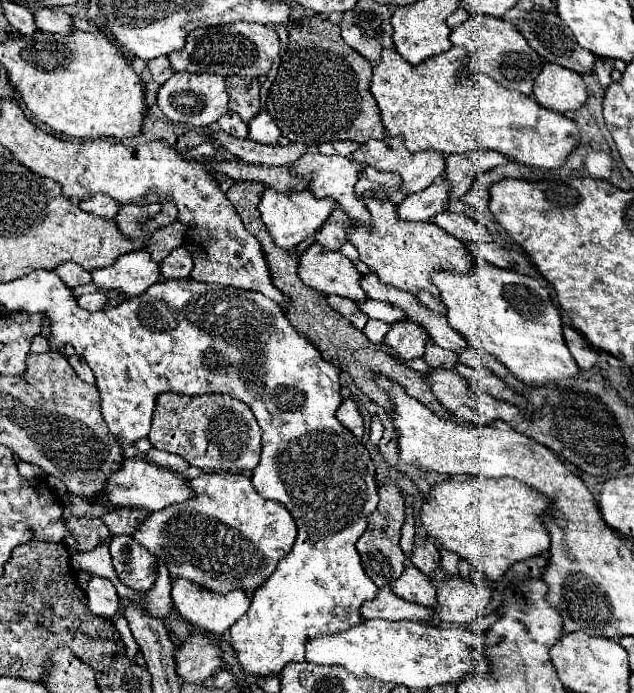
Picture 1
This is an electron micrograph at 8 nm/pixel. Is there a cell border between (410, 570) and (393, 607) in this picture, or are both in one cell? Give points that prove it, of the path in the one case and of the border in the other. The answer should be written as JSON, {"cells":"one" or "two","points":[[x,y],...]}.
{"cells":"two","points":[[390,587],[390,589],[399,598],[403,598],[403,600],[406,600],[407,602],[420,604],[421,606],[432,609]]}

